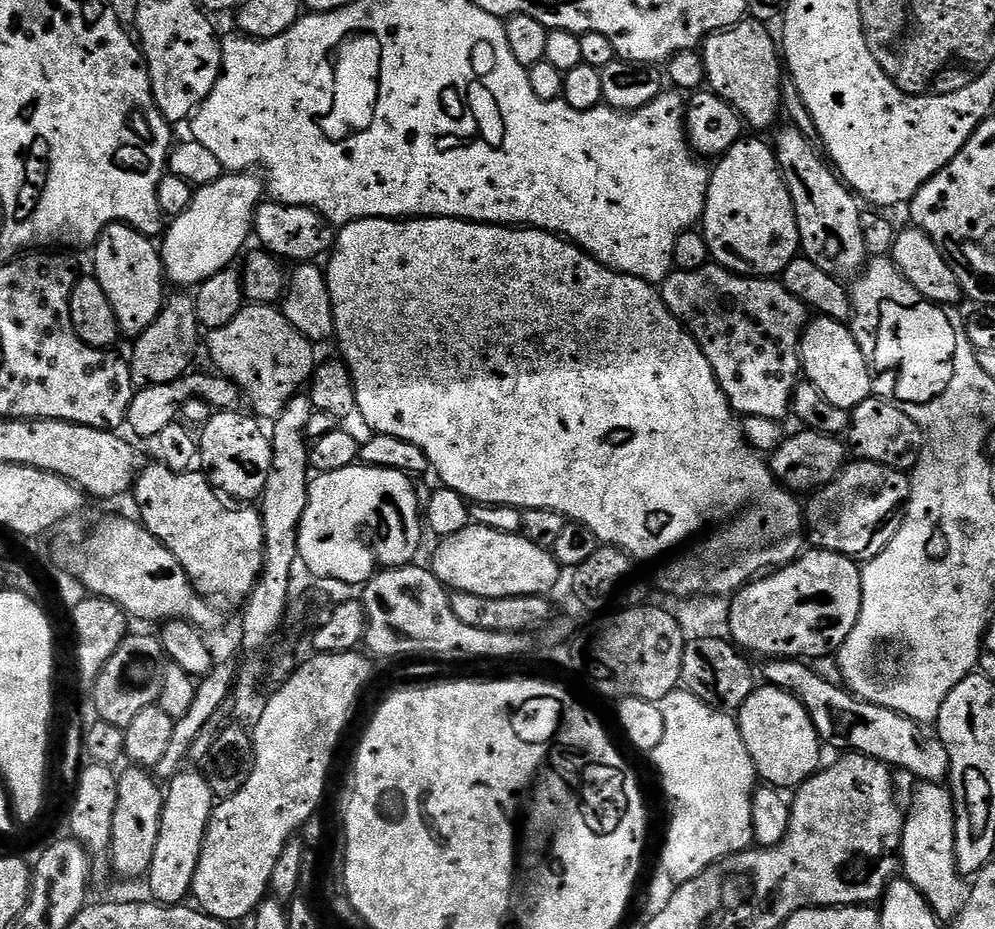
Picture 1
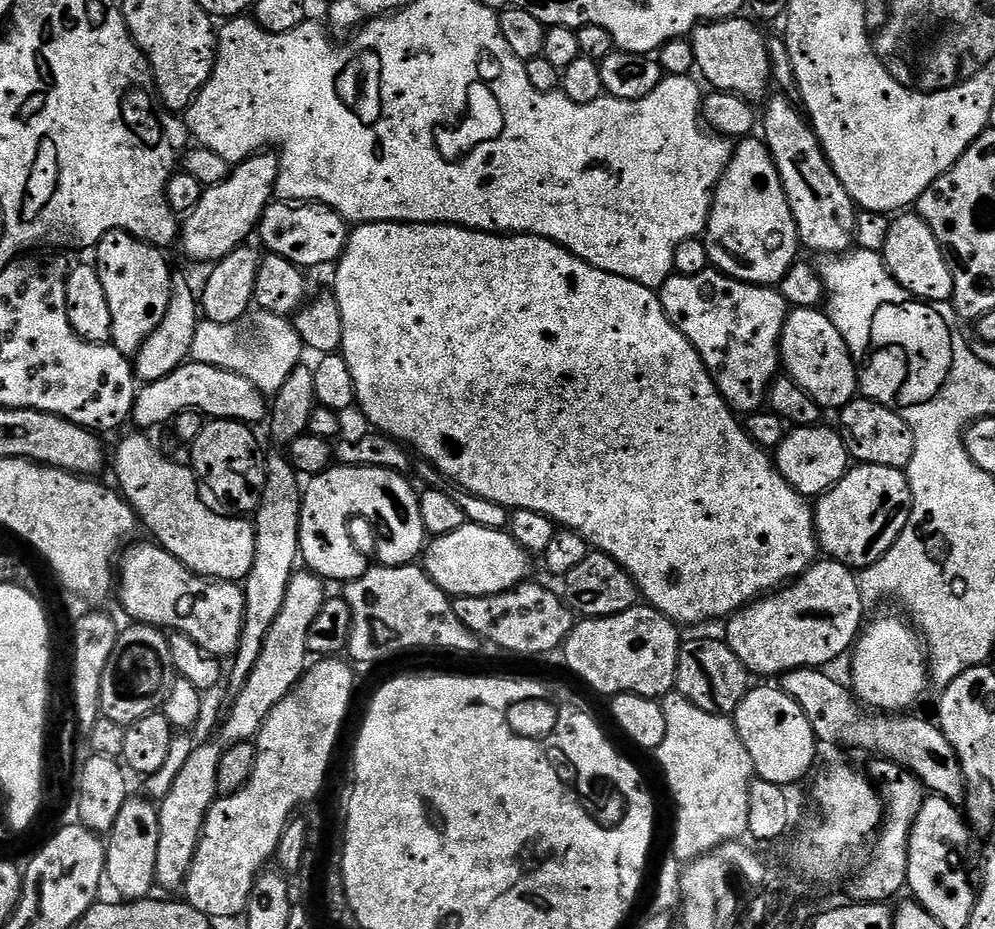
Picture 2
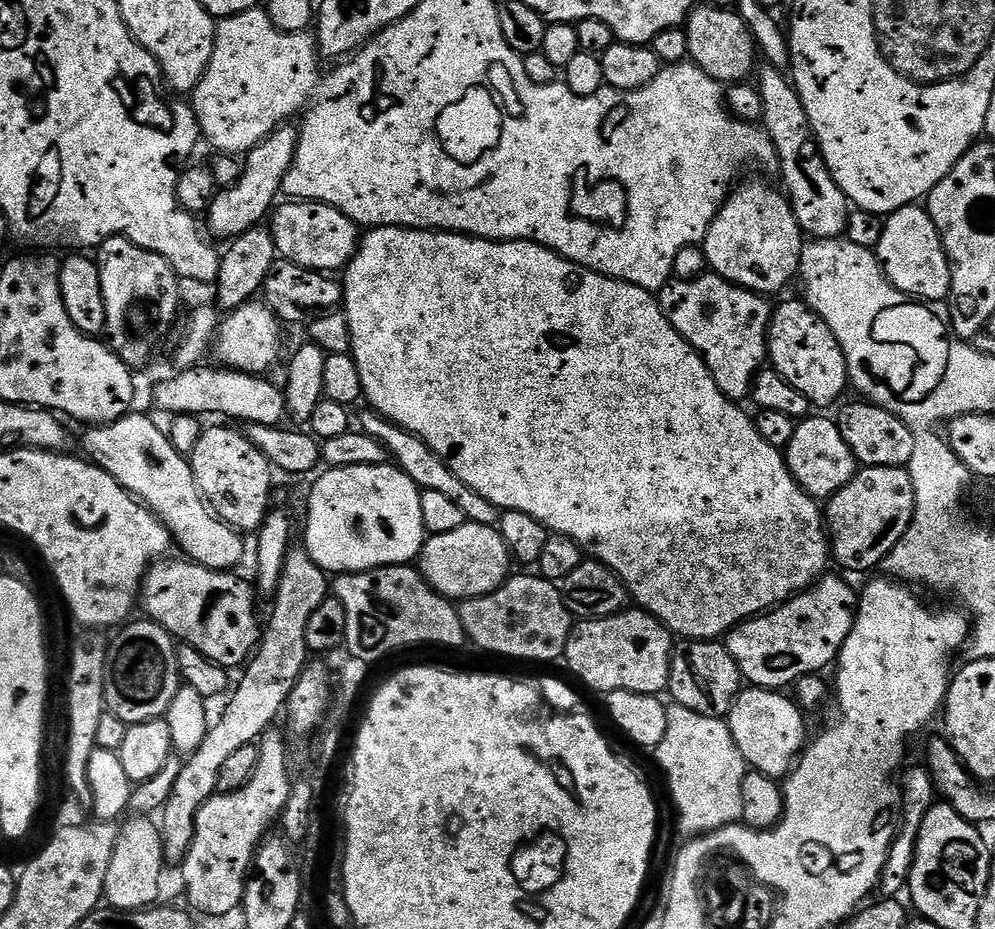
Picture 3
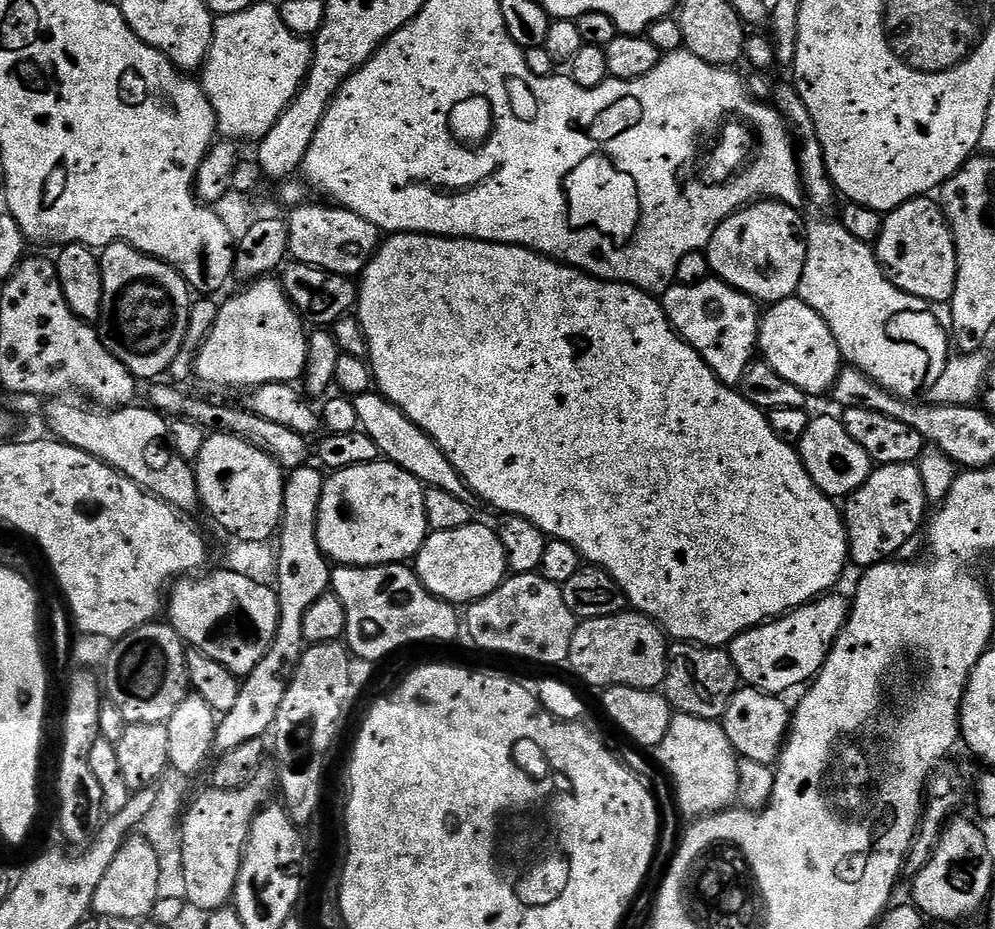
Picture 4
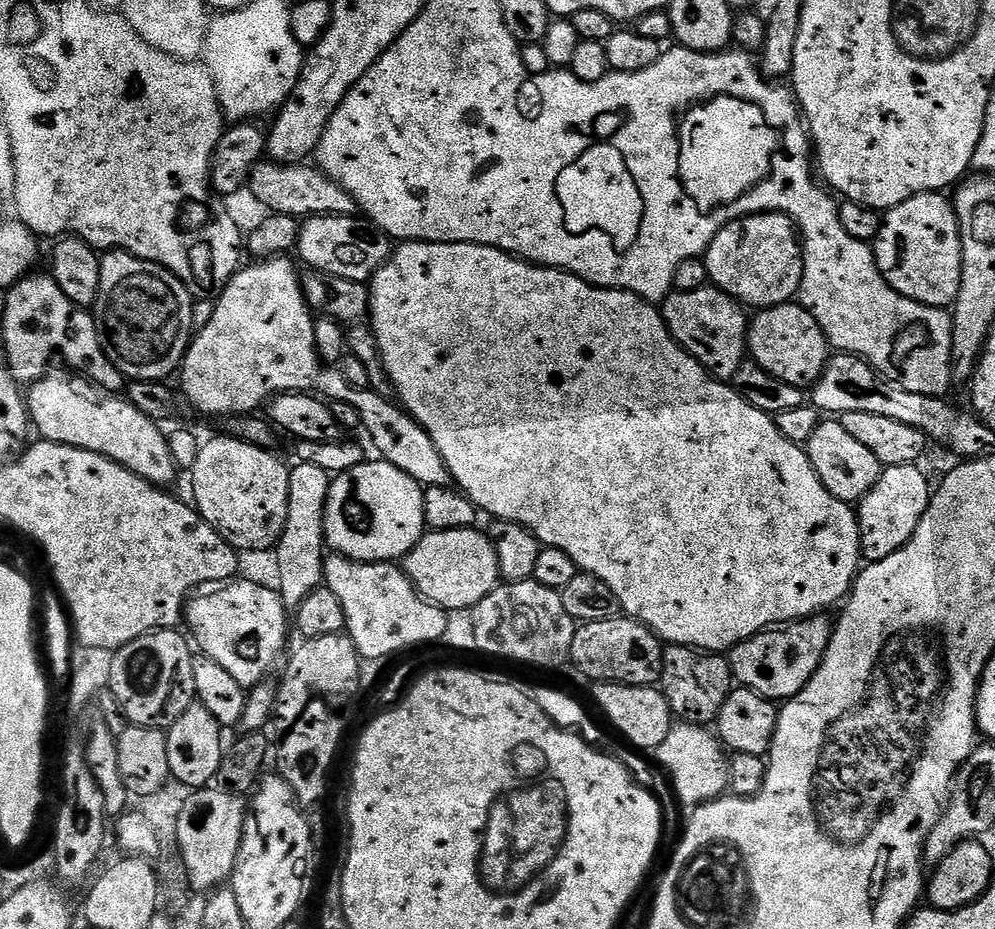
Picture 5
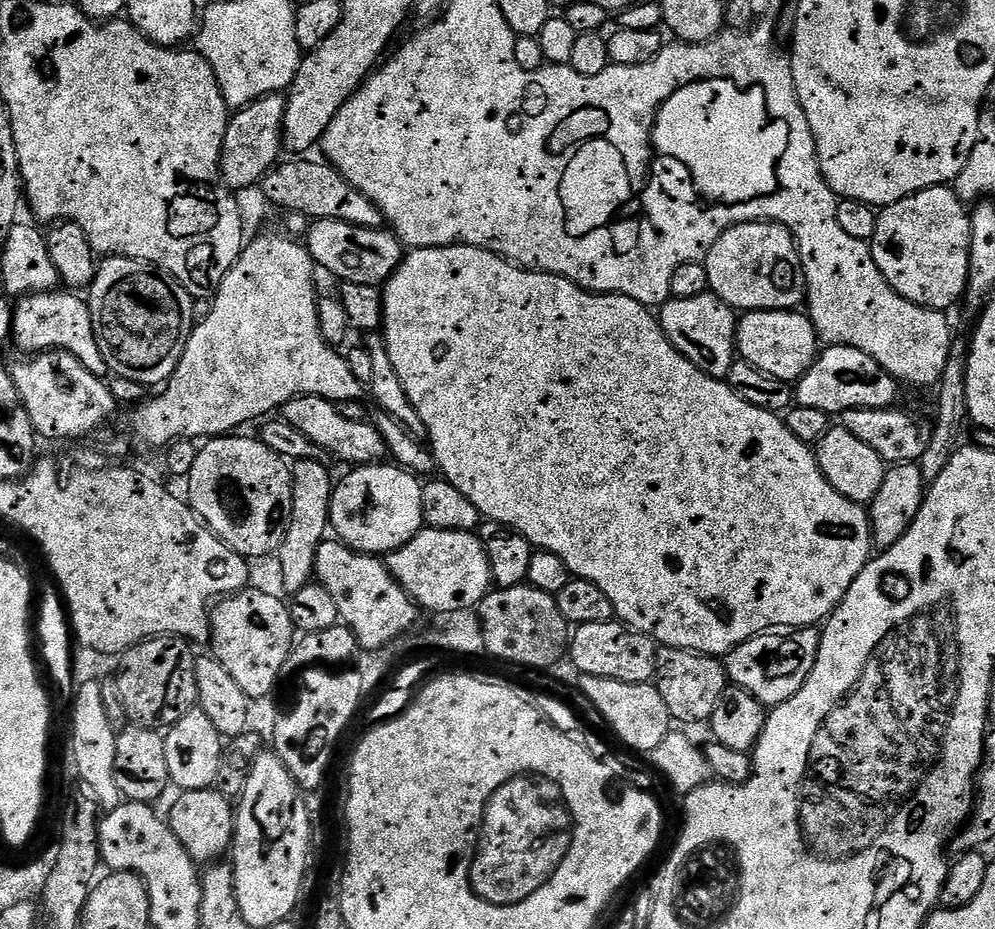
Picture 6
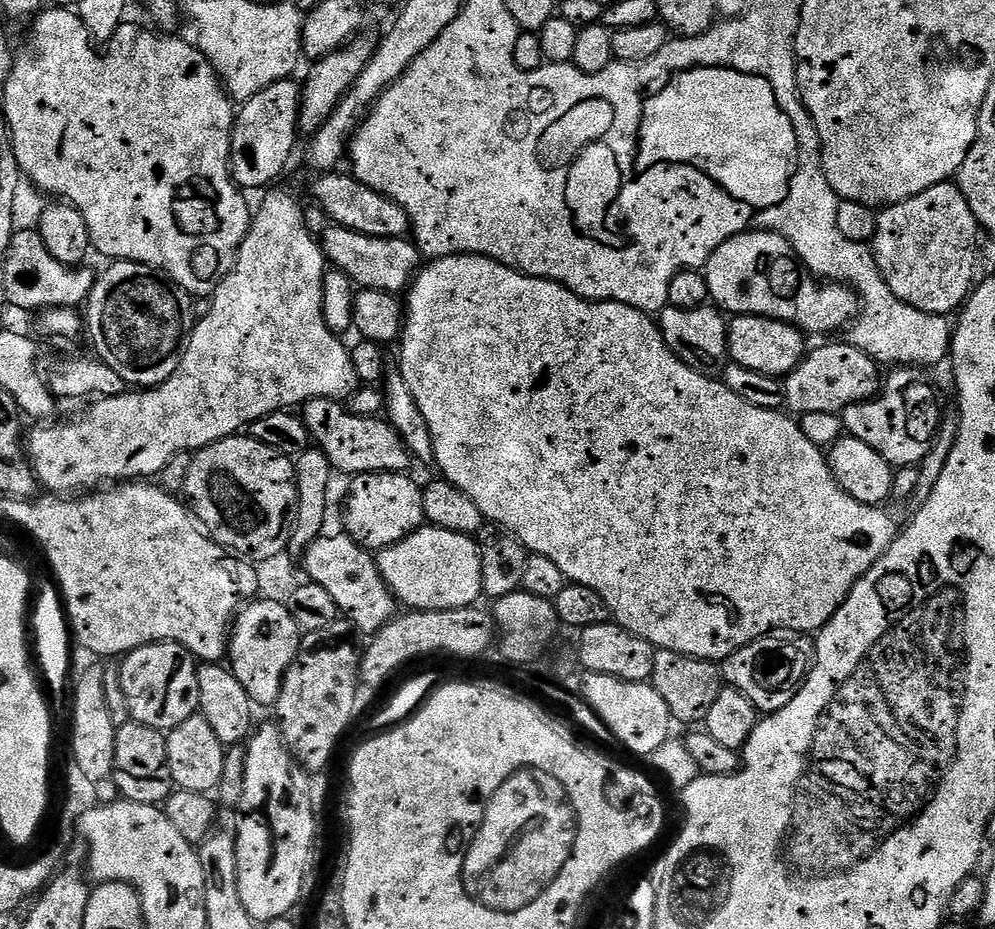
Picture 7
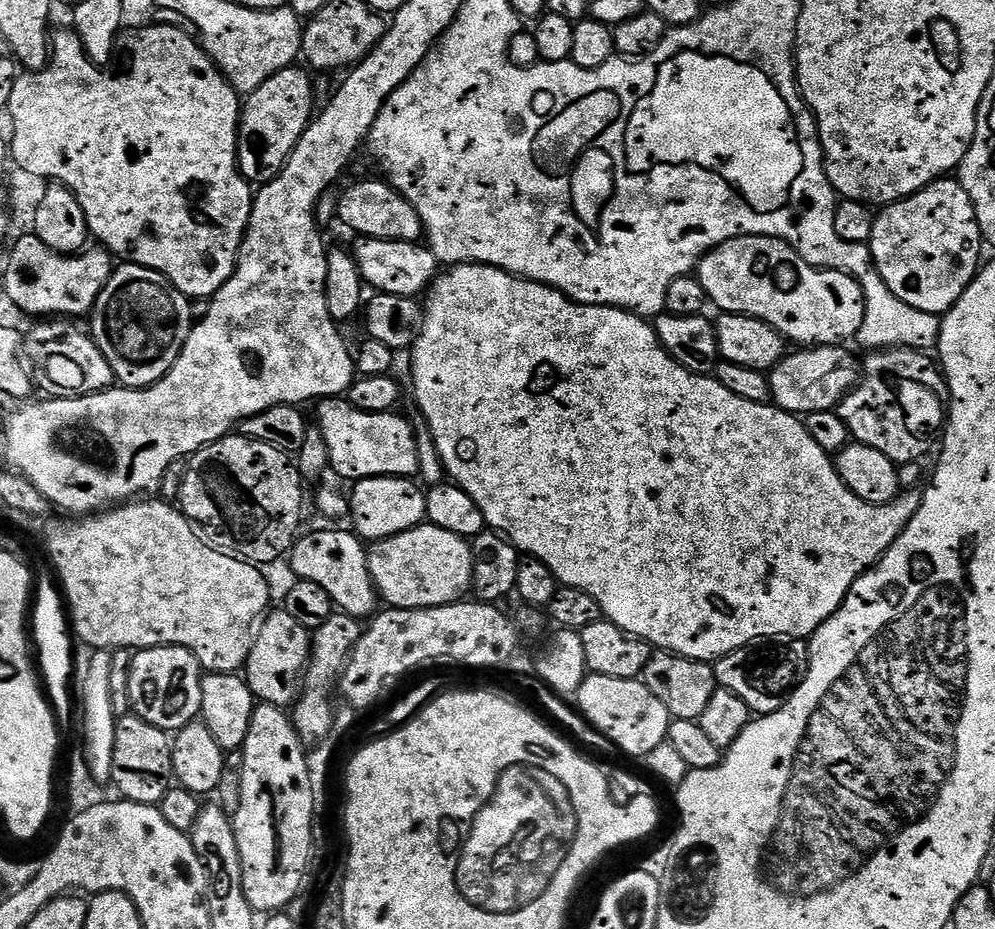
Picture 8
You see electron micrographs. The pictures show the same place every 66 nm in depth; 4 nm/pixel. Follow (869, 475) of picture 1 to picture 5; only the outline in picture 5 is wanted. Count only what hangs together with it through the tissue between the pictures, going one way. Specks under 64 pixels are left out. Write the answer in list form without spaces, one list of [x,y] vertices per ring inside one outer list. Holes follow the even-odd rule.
[[[915,464],[886,466],[878,482],[857,505],[860,526],[861,555],[869,562],[881,561],[896,553],[910,540],[931,500],[932,486],[925,474]]]

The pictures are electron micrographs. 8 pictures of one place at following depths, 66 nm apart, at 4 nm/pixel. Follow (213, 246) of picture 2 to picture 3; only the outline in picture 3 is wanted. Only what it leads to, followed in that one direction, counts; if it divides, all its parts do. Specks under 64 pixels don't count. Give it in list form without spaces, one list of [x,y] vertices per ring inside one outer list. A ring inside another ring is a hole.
[[[285,122],[279,128],[275,128],[265,140],[261,140],[259,146],[247,153],[236,184],[217,191],[215,198],[212,199],[212,205],[208,208],[206,228],[209,233],[213,232],[213,234],[211,233],[213,237],[238,237],[246,230],[257,227],[263,221],[260,219],[264,215],[265,219],[273,211],[274,205],[281,195],[286,174],[294,162],[294,154],[299,141],[299,131],[291,123]]]

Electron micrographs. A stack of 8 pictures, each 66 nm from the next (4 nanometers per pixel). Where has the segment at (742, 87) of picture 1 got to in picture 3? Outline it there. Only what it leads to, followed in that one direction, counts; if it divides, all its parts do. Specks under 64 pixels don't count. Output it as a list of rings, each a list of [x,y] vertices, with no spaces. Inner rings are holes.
[[[701,6],[688,15],[688,54],[691,63],[698,65],[710,78],[720,81],[721,85],[733,86],[747,81],[758,64],[756,39],[750,34],[746,22],[739,11],[728,8],[707,8]]]

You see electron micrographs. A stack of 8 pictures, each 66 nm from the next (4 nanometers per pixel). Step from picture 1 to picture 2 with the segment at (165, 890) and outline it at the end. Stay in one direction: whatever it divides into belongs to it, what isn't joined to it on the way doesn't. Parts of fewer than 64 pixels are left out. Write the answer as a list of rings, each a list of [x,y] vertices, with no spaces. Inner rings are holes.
[[[298,570],[290,578],[290,586],[286,586],[286,598],[282,601],[282,610],[278,610],[278,618],[274,618],[274,626],[266,634],[266,642],[262,642],[262,654],[258,654],[258,662],[254,662],[254,670],[250,670],[250,678],[246,678],[246,686],[242,686],[242,694],[238,694],[231,701],[232,709],[228,712],[228,717],[224,720],[224,725],[220,728],[221,744],[204,744],[193,747],[190,758],[186,758],[186,766],[178,773],[178,778],[174,778],[174,786],[170,786],[170,794],[159,801],[158,807],[160,817],[158,818],[158,866],[156,867],[156,883],[162,889],[176,888],[183,889],[184,883],[188,880],[190,866],[194,862],[194,854],[200,845],[200,833],[204,831],[204,823],[208,817],[208,812],[218,799],[216,783],[218,782],[218,762],[222,758],[225,746],[231,746],[241,742],[251,741],[260,732],[260,727],[266,722],[270,710],[286,698],[296,683],[302,679],[306,669],[310,664],[310,653],[306,634],[310,634],[310,625],[314,623],[314,617],[318,610],[322,610],[326,599],[325,581],[311,570]]]

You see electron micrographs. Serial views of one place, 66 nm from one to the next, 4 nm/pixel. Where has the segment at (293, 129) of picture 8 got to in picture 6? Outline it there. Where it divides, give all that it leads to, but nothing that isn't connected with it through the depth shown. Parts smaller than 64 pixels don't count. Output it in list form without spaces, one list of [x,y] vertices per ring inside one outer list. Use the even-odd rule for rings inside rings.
[[[280,94],[261,96],[253,104],[233,111],[228,125],[226,126],[226,138],[222,142],[222,154],[220,155],[220,177],[224,179],[224,185],[237,193],[244,187],[259,185],[264,175],[275,168],[281,159],[282,145],[284,142],[284,101],[285,97]]]

